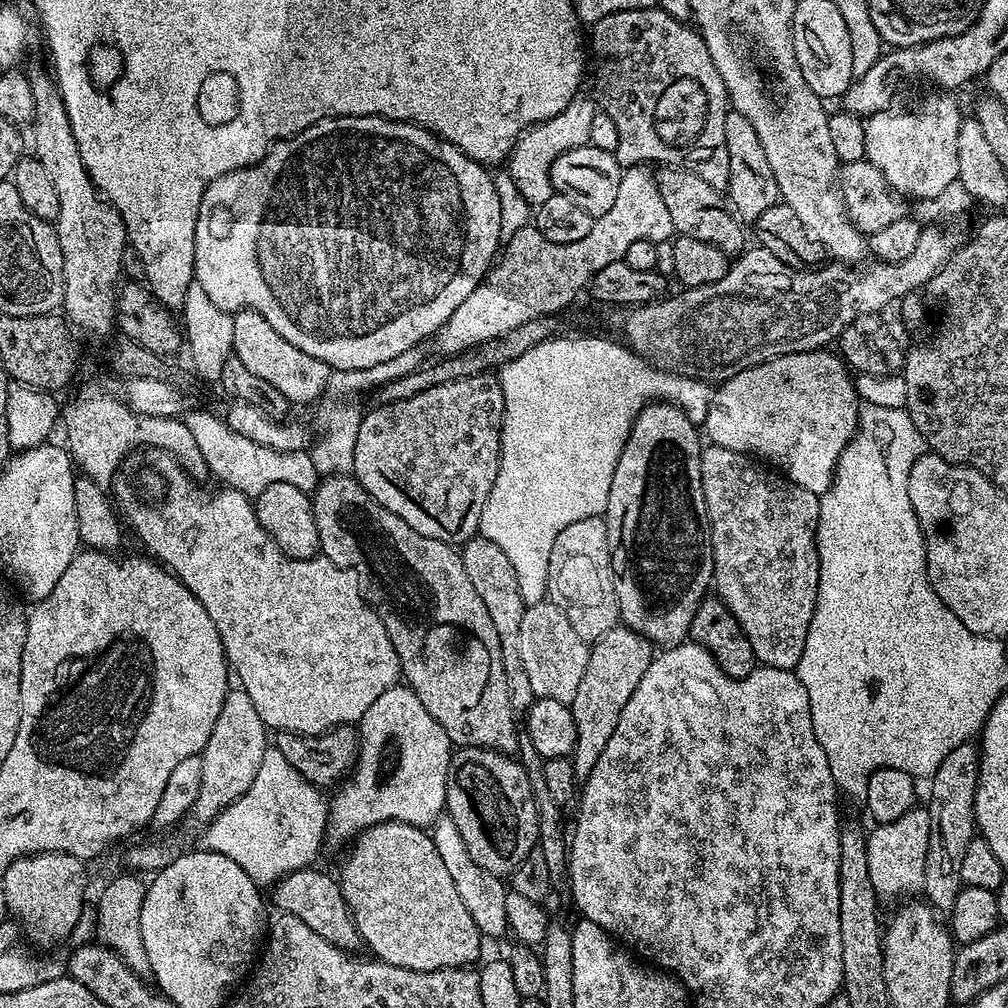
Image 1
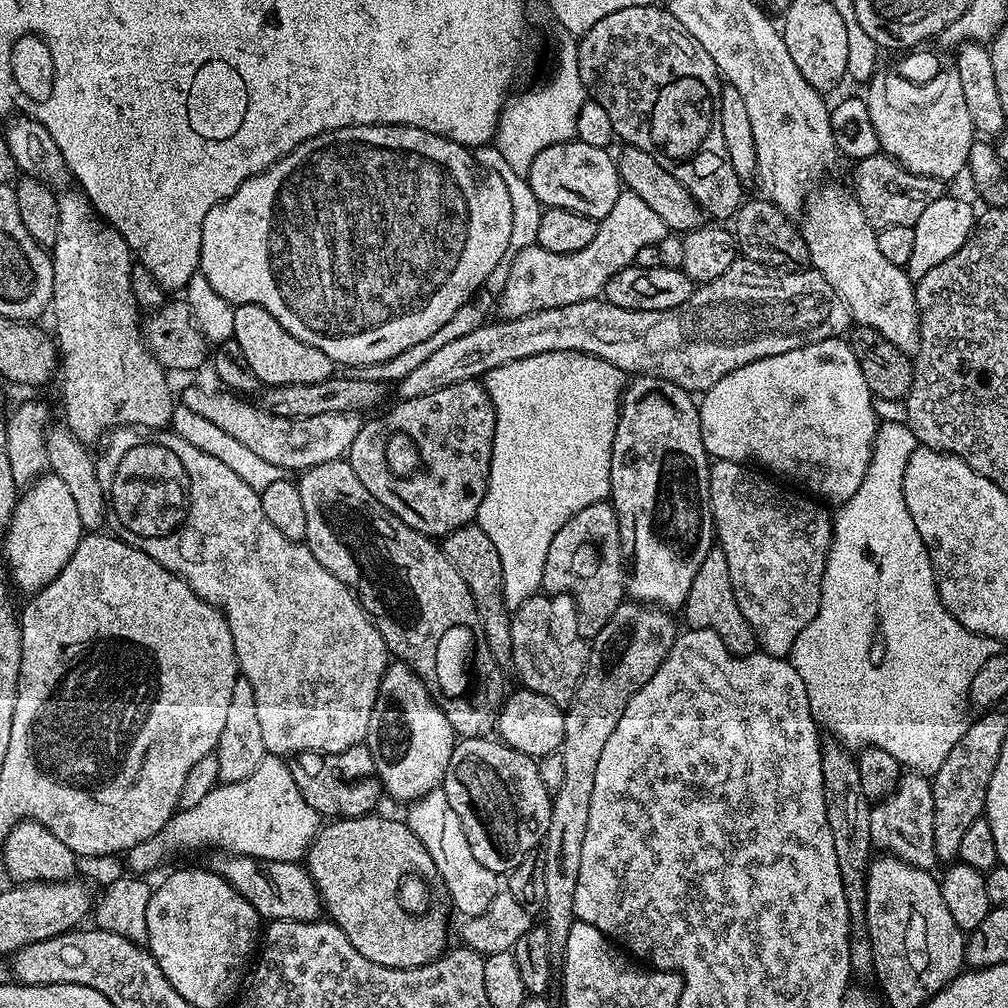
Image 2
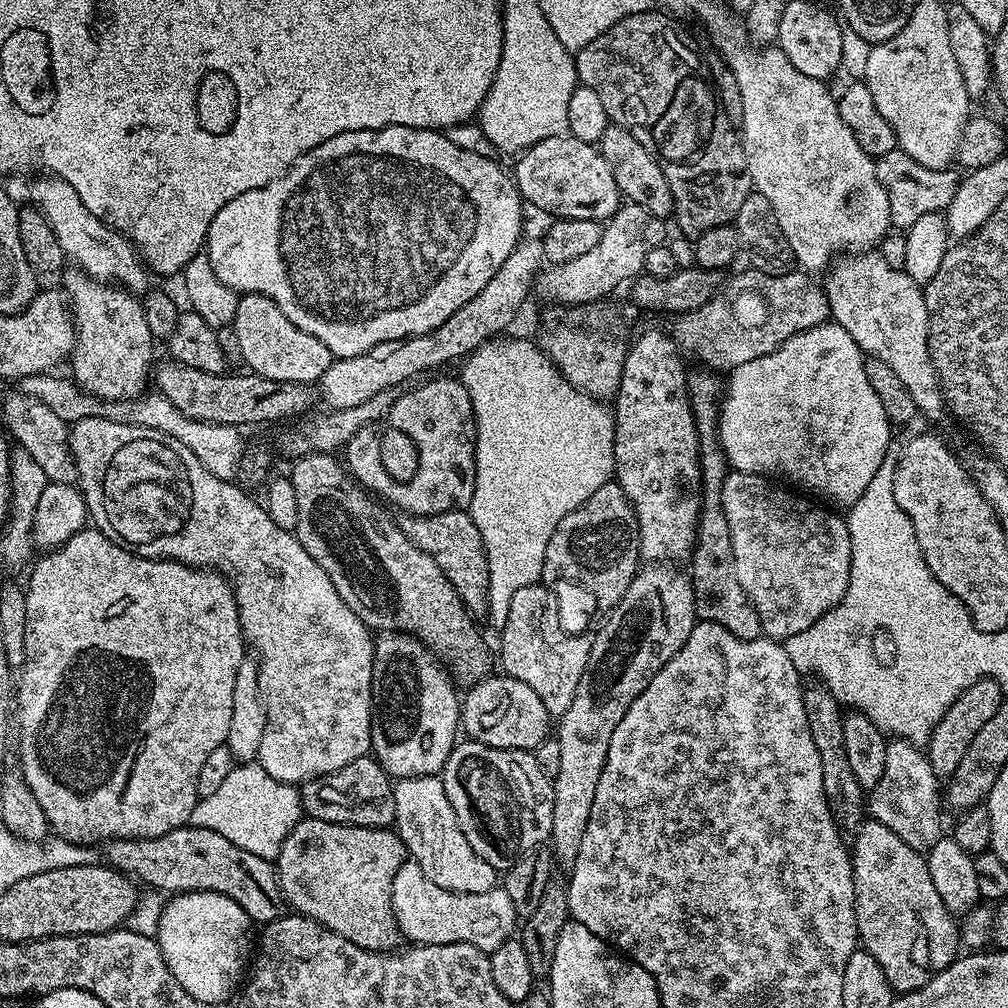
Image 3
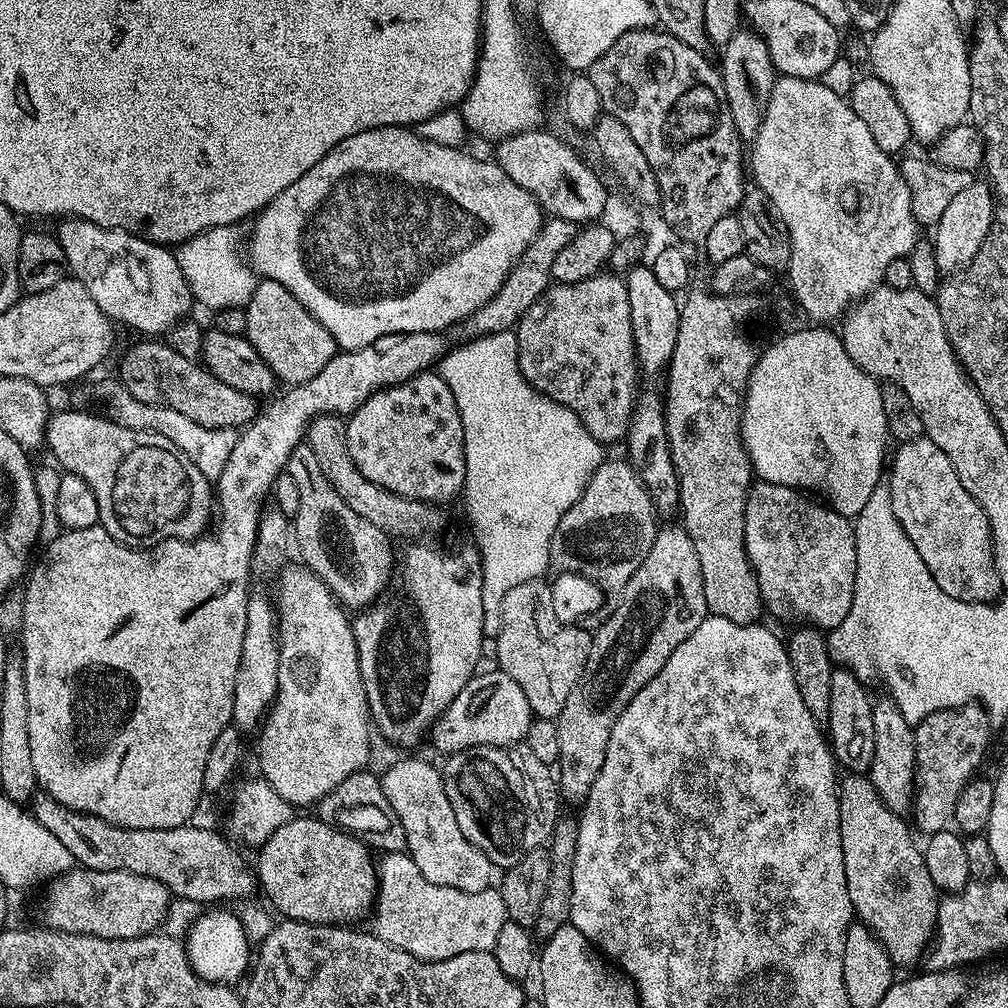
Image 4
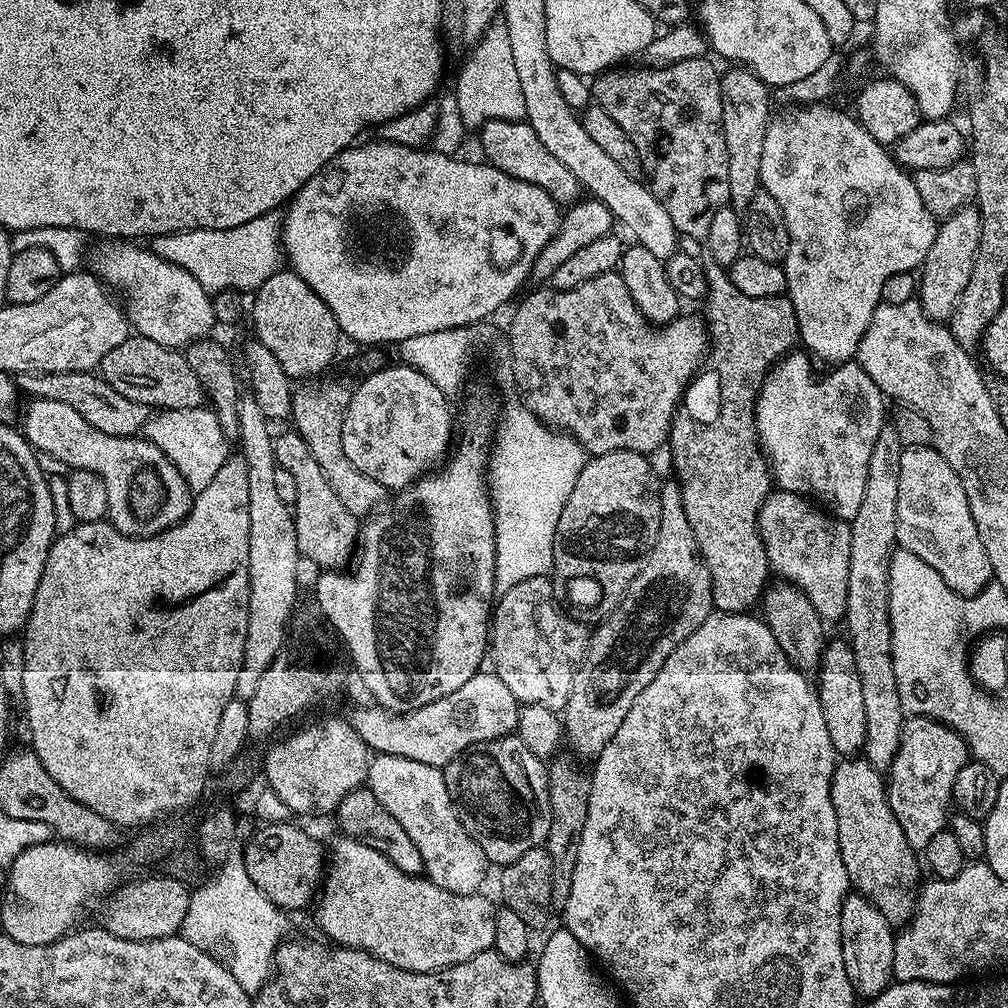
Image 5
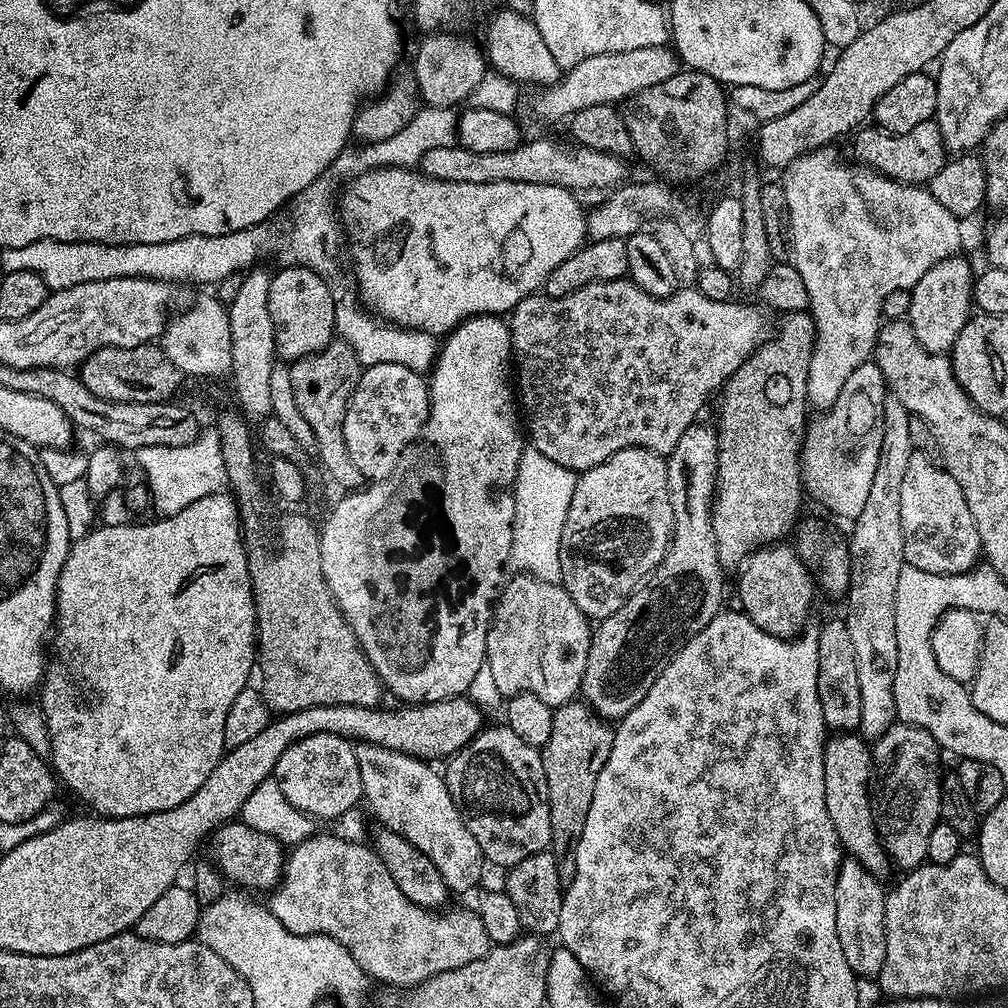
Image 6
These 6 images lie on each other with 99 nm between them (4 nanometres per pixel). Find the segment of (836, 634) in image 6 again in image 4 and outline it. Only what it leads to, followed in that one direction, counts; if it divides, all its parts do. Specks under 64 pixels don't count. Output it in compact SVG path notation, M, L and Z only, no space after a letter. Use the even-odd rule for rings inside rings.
M840 666L830 678L830 714L826 721L826 735L832 754L841 769L852 774L864 774L874 762L874 703L864 689L865 681L856 673ZM828 727L828 728L827 728Z

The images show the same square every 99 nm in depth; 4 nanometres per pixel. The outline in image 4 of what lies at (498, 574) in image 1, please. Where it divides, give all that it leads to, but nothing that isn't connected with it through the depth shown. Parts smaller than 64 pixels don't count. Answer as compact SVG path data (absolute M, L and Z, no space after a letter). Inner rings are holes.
M334 415L319 416L309 426L306 442L310 446L310 450L314 450L314 458L318 458L318 466L321 468L322 474L326 474L326 482L330 482L330 486L334 486L334 490L338 490L338 498L342 498L342 502L346 502L346 506L350 506L350 510L354 510L354 514L359 514L362 518L366 518L366 522L374 522L374 526L378 526L382 531L391 534L393 537L416 536L412 538L423 537L420 536L423 532L436 532L443 526L443 514L438 509L424 504L425 501L423 499L407 500L404 496L394 494L390 490L370 482L370 478L366 478L357 470L354 466L354 458L350 458L348 422L345 417Z

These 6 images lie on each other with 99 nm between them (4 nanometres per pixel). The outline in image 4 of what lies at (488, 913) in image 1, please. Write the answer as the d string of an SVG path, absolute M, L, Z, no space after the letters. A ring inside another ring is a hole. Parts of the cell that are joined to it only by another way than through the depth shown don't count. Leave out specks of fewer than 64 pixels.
M400 760L389 766L388 773L383 773L382 783L390 806L394 806L394 814L402 822L402 830L406 830L406 851L418 870L422 870L422 878L470 894L489 888L494 865L462 834L450 798L444 793L444 777L437 765L435 768L424 760Z

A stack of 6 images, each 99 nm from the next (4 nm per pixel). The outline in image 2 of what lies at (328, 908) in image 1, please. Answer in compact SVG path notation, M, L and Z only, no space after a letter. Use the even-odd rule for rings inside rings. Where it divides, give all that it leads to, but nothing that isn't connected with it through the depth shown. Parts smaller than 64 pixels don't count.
M216 854L210 861L212 871L217 872L250 906L254 906L256 913L265 921L297 920L310 922L319 920L322 916L320 895L316 889L307 867L303 863L291 860L290 862L274 862L273 860L255 860L249 856L233 856L231 854Z

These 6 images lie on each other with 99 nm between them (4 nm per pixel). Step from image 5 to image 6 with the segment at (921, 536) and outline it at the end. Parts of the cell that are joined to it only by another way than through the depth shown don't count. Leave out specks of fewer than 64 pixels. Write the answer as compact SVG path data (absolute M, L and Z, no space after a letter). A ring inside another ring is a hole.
M920 450L913 451L902 481L902 542L909 568L927 572L969 572L981 559L978 526L966 506L962 486L939 463L931 464Z

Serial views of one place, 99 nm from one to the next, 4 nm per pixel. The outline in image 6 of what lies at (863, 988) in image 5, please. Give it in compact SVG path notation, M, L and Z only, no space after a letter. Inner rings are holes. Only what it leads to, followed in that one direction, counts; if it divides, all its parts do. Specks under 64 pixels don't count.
M851 858L840 861L838 878L834 886L834 918L838 926L838 942L850 970L860 978L879 977L882 958L886 956L884 930L884 897L886 888L879 884L877 873L866 870L862 862Z

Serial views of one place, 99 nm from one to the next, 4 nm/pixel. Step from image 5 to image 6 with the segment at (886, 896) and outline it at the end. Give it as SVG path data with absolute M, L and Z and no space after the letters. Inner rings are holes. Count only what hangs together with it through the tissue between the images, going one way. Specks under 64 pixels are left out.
M832 734L824 741L822 770L826 778L826 810L838 834L843 851L851 859L862 862L866 870L883 874L890 868L888 855L880 845L876 818L872 815L870 781L874 776L872 749L869 741L859 734Z

